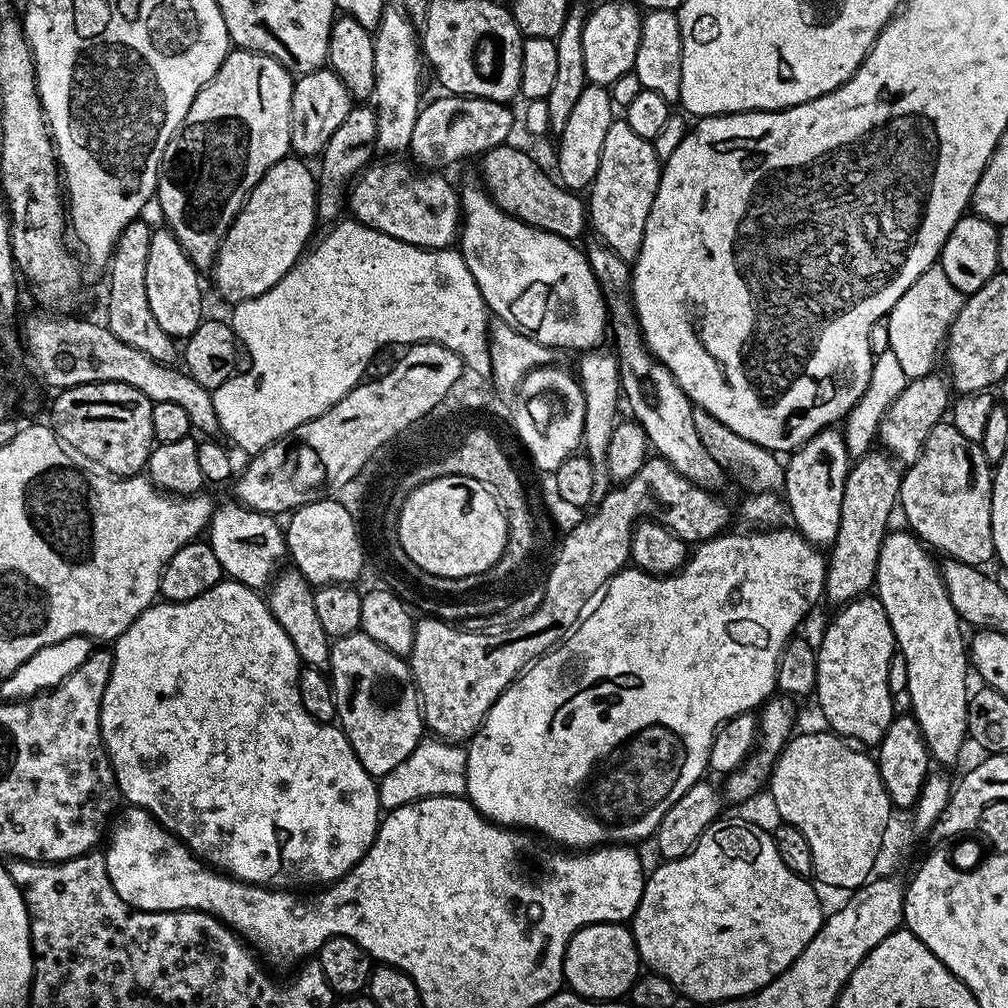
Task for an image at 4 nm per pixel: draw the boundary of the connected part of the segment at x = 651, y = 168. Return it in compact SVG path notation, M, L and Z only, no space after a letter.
M613 119L602 146L602 158L598 161L598 174L594 178L587 197L591 227L597 228L599 239L620 253L621 258L635 261L640 239L644 237L646 218L654 206L654 194L660 185L662 161L655 152L653 141L634 134L628 121Z

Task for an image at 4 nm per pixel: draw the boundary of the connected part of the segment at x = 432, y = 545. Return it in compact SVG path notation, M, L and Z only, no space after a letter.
M447 474L418 486L402 506L400 538L403 550L410 558L432 575L446 579L460 579L480 575L490 570L503 554L508 540L508 517L506 512L492 503L491 496L474 483L472 476Z

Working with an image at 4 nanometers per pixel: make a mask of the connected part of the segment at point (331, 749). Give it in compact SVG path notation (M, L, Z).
M224 578L201 596L186 602L153 603L122 635L116 637L111 653L112 673L100 707L100 736L116 776L119 795L123 799L125 796L131 807L149 812L205 864L247 884L277 890L304 890L300 888L308 888L311 884L327 886L341 880L364 857L366 850L370 850L382 819L377 781L365 770L362 762L358 762L358 754L354 754L343 728L335 723L320 724L306 714L298 690L302 667L300 655L294 650L294 642L290 642L286 630L282 630L268 609L267 599L257 589Z

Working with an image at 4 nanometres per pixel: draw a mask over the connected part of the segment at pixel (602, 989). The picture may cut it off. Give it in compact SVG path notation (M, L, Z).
M623 923L587 924L568 939L564 951L564 984L577 996L583 996L585 1000L603 1002L603 1000L616 1000L619 996L627 997L631 993L632 984L641 974L642 965L632 937L632 929Z

